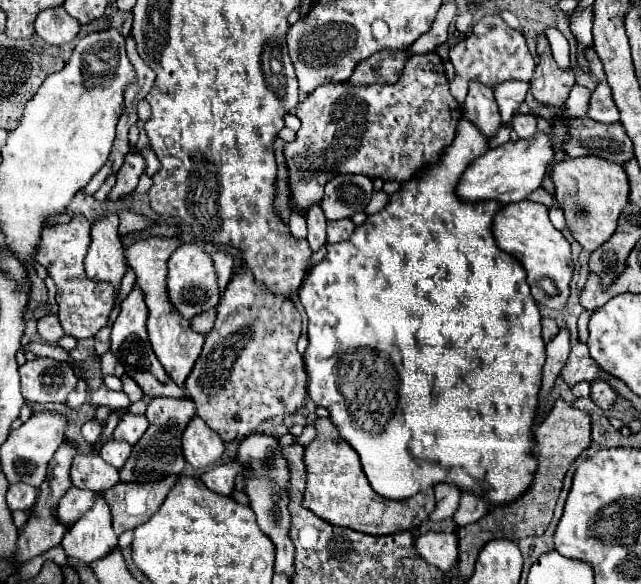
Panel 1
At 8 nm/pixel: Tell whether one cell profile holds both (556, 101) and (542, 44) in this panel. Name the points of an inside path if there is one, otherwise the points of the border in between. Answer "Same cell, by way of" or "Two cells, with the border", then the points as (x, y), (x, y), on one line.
Same cell, by way of (556, 92)

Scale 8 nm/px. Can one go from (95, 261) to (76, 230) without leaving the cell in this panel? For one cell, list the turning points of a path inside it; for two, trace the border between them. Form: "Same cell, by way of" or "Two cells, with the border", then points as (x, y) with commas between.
Two cells, with the border (92, 225), (90, 232), (90, 245), (84, 260), (85, 273), (87, 274), (87, 277), (89, 279), (92, 279), (93, 281), (110, 283), (117, 291)

